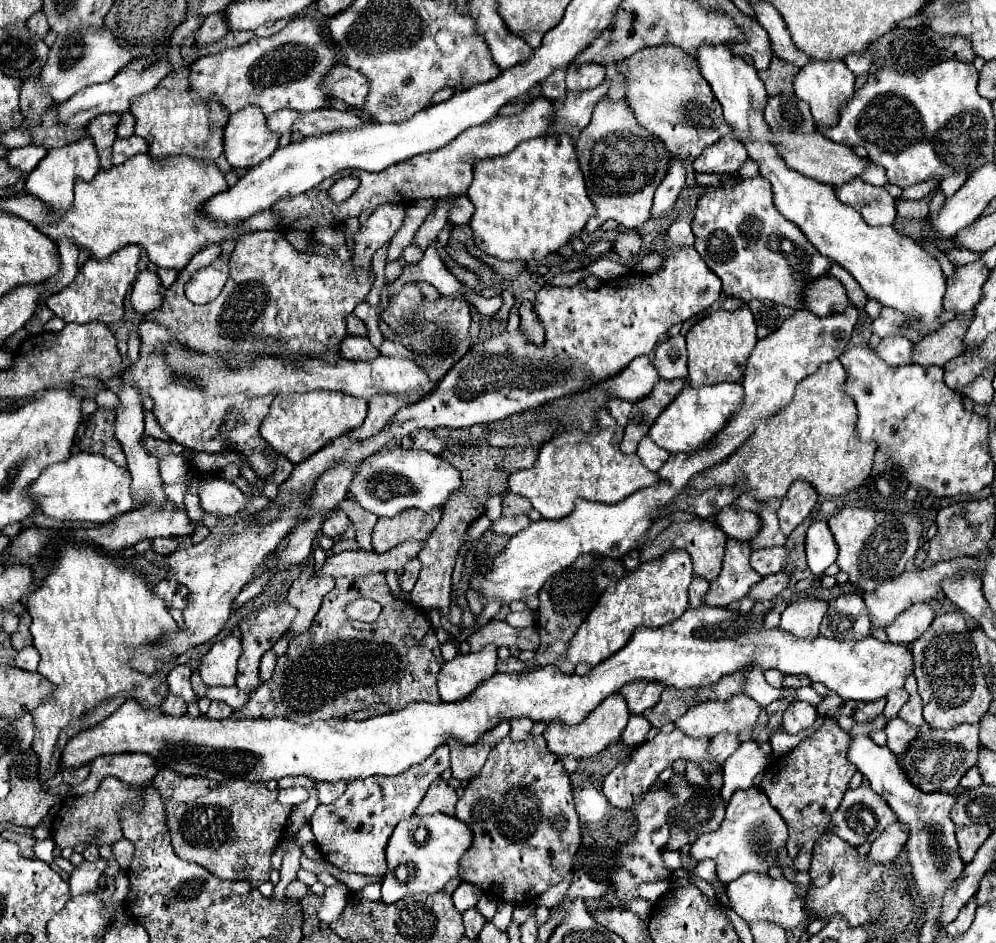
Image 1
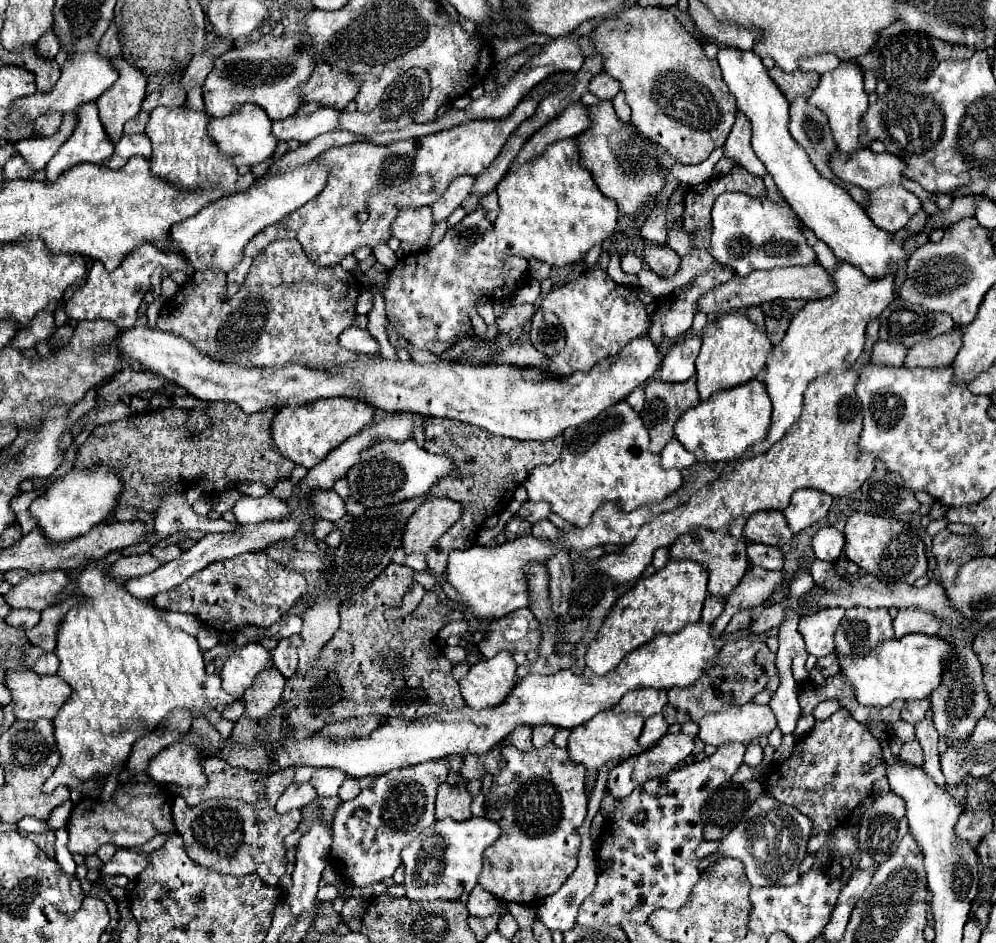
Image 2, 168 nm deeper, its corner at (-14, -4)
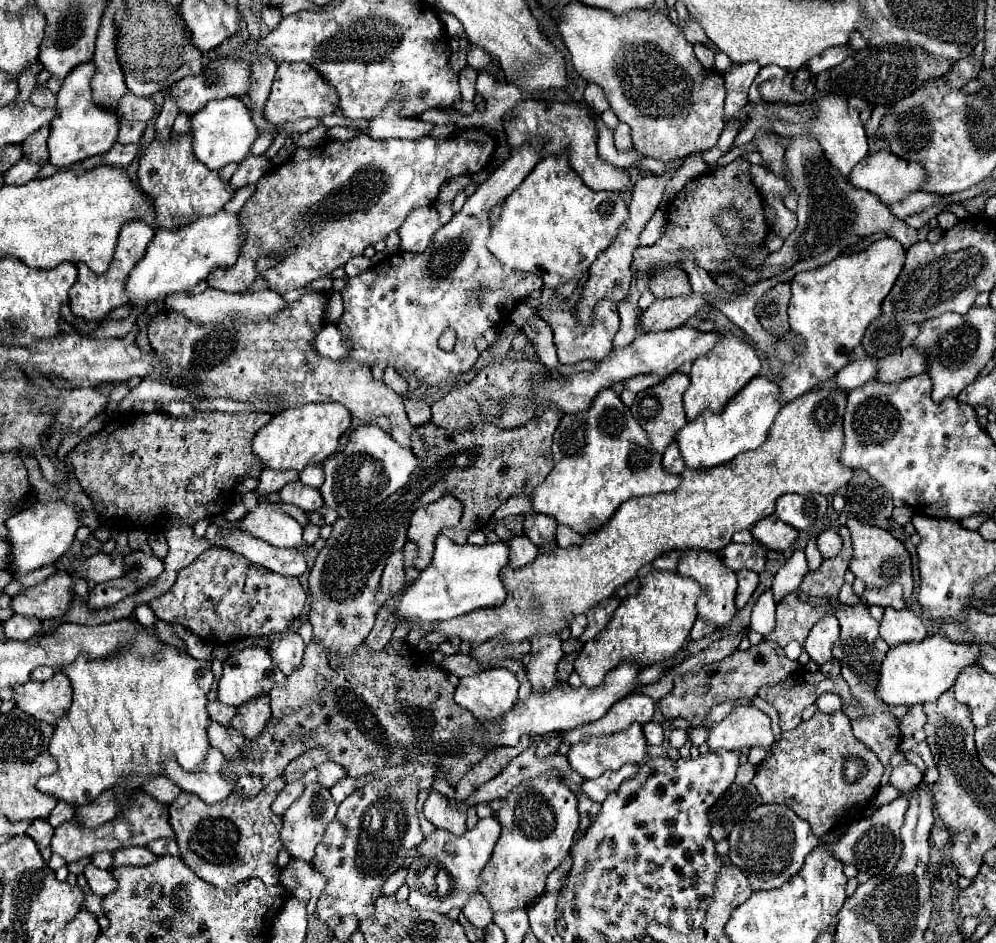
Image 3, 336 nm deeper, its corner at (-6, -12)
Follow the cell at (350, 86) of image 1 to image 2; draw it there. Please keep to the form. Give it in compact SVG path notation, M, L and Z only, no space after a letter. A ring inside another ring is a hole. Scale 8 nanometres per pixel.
M318 64L312 78L304 84L304 102L318 102L320 106L332 106L344 110L348 102L356 98L360 84L348 74L330 64Z

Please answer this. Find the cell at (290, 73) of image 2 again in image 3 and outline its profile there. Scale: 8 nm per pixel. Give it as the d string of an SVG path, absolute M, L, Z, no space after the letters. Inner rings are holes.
M218 58L214 62L210 62L202 74L198 76L186 76L184 80L174 82L170 88L164 90L164 94L170 94L178 100L178 108L180 114L194 114L196 110L200 110L206 102L210 100L222 100L228 96L240 96L246 94L250 88L250 68L246 62L242 60L234 60L234 58Z

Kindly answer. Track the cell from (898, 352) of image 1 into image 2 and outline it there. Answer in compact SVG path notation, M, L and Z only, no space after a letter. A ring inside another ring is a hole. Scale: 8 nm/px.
M878 340L872 350L872 362L884 364L884 366L904 366L904 358L908 354L908 348L896 342L882 342Z

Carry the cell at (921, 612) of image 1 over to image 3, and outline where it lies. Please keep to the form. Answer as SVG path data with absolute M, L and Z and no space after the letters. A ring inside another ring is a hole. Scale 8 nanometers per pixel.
M886 608L880 620L880 636L888 646L898 646L904 642L920 642L926 638L924 622L912 610Z

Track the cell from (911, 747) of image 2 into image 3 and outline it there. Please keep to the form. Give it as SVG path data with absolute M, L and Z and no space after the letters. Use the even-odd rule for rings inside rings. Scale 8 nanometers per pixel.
M904 762L892 770L890 784L902 792L902 796L910 796L922 782L922 772L912 764Z

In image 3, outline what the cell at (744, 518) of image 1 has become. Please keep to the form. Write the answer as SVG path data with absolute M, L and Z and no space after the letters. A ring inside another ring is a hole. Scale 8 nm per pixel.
M768 516L760 522L756 522L750 532L762 546L766 546L768 550L780 550L780 552L790 548L798 536L796 528L784 524L776 516Z

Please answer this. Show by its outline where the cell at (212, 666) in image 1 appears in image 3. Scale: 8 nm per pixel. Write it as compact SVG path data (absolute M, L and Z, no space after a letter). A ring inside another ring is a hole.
M246 648L224 660L224 674L218 682L218 700L228 706L242 706L248 700L268 694L274 686L286 686L286 676L272 662L266 648Z

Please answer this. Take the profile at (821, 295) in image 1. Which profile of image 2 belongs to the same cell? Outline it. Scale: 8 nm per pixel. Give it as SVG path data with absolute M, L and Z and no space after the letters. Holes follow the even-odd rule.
M808 266L808 268L778 268L772 272L750 272L750 276L740 278L734 276L732 284L726 284L724 288L716 288L708 292L708 296L702 296L700 310L702 312L732 312L732 310L744 310L750 306L760 306L762 302L778 300L778 298L802 298L806 302L822 300L834 294L834 282L832 276L820 266Z

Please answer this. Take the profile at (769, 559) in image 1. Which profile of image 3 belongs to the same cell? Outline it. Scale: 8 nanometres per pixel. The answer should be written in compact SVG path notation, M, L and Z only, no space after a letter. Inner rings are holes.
M730 542L718 554L720 554L722 562L734 572L738 572L742 568L748 568L748 570L754 570L754 572L762 572L764 564L766 564L766 552L758 544L754 546L754 544Z

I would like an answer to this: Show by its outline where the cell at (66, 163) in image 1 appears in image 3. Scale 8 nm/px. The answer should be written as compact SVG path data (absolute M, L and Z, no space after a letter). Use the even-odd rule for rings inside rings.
M94 62L78 64L68 72L68 76L62 80L60 92L56 94L58 98L58 118L50 122L50 138L48 138L48 150L50 150L50 164L58 168L66 168L70 164L82 162L84 158L104 154L110 150L110 146L116 142L116 132L120 128L116 112L98 106L92 100L90 92L90 78L94 74L96 66Z

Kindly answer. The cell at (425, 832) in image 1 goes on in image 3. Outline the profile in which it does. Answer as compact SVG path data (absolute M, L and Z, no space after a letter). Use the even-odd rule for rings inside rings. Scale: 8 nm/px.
M496 816L478 820L478 824L472 830L466 830L462 836L454 836L446 830L436 830L428 840L422 842L406 874L406 884L410 888L408 904L414 910L436 910L440 914L446 914L452 908L464 908L468 898L478 892L480 874L492 856L498 836L500 822Z

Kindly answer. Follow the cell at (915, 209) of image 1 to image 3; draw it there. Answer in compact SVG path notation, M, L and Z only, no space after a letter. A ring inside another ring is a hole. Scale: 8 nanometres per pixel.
M794 136L784 154L784 168L786 178L798 192L798 226L784 240L784 246L766 258L762 268L792 266L800 260L814 258L826 252L828 248L850 236L866 238L870 234L884 232L886 236L892 236L902 242L904 248L910 248L914 242L918 242L918 230L906 226L902 220L892 216L888 206L884 202L878 202L876 194L852 186L836 168L828 164L820 144L814 138Z

